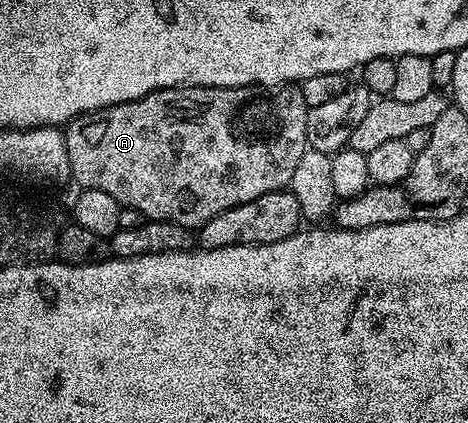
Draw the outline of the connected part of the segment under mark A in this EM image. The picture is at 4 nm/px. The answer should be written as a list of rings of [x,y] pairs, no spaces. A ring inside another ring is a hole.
[[[294,83],[250,88],[158,88],[155,92],[124,104],[114,104],[96,112],[86,112],[66,125],[63,137],[65,150],[69,154],[71,180],[79,183],[80,189],[92,188],[105,190],[105,194],[113,194],[118,204],[125,208],[141,210],[146,219],[177,222],[177,226],[198,230],[205,222],[209,222],[209,218],[217,218],[217,214],[233,210],[233,206],[241,206],[241,202],[253,202],[253,198],[261,198],[261,194],[282,192],[290,185],[293,170],[297,170],[297,162],[301,162],[301,154],[309,151],[305,134],[307,109],[302,87]]]

